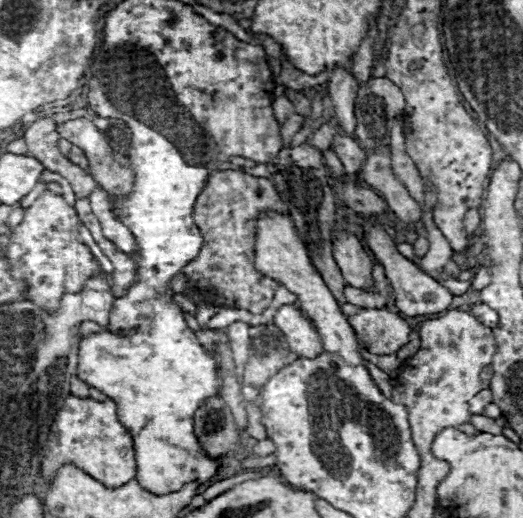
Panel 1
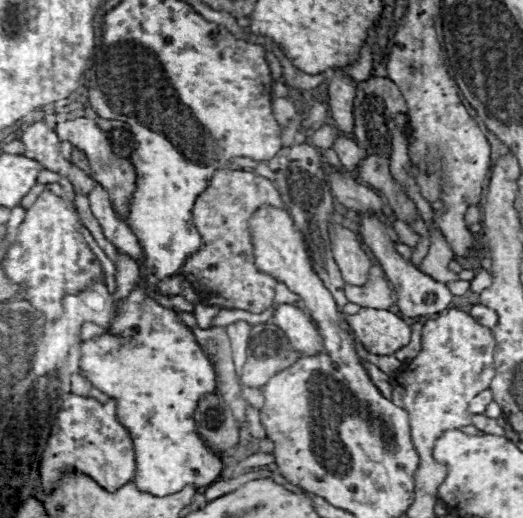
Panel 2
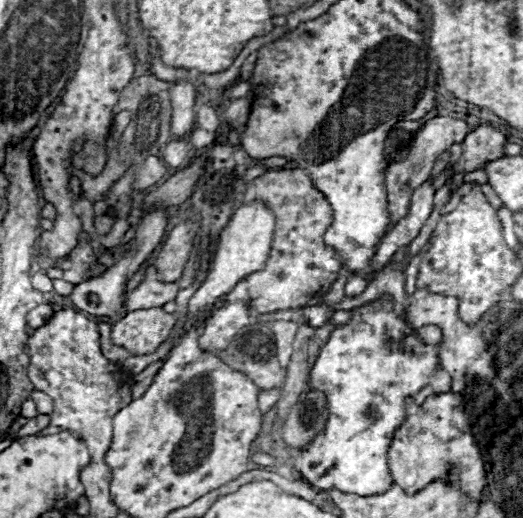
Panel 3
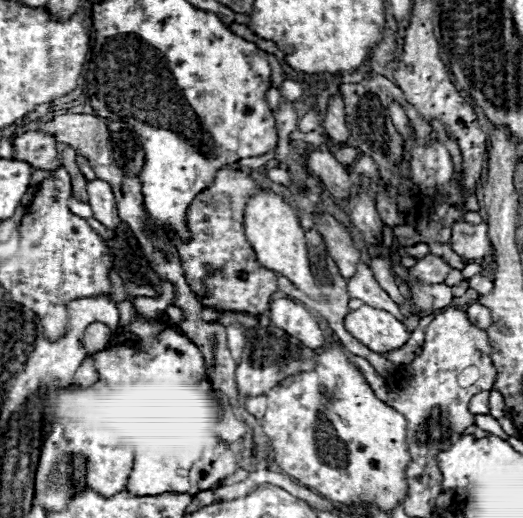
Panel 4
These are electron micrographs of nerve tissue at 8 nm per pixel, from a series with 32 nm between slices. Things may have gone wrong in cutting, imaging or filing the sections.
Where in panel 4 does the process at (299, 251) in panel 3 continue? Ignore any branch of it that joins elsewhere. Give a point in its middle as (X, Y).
(218, 263)

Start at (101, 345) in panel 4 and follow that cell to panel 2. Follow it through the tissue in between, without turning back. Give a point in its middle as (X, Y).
(90, 331)

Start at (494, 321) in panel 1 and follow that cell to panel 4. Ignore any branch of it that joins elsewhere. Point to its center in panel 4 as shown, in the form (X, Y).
(479, 315)

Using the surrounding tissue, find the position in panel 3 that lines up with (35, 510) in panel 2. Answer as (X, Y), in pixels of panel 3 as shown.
(487, 510)

